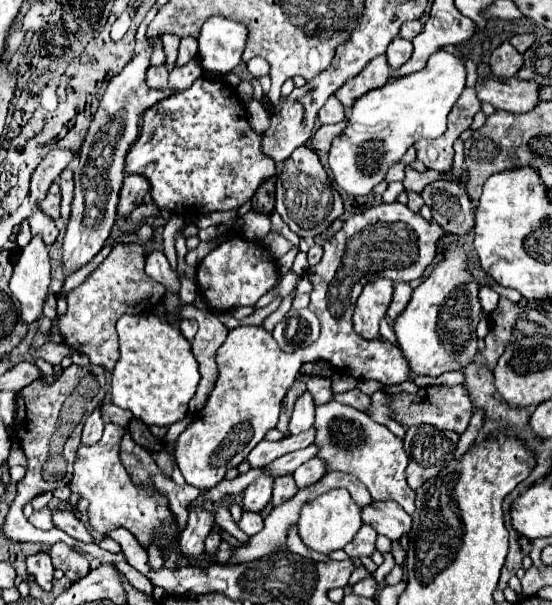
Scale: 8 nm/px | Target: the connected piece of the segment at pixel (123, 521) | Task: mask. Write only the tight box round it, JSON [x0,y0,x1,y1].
[71,423,233,569]

